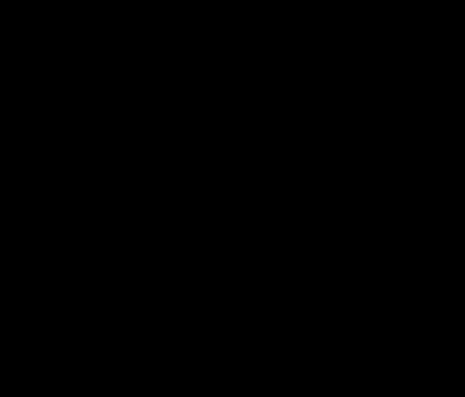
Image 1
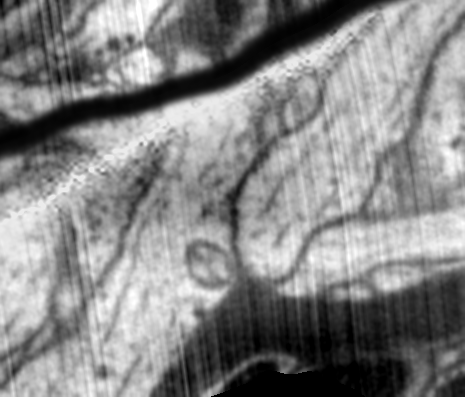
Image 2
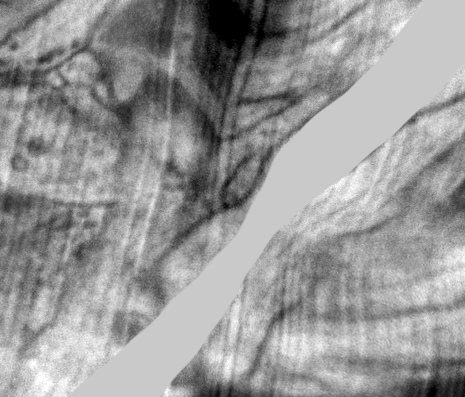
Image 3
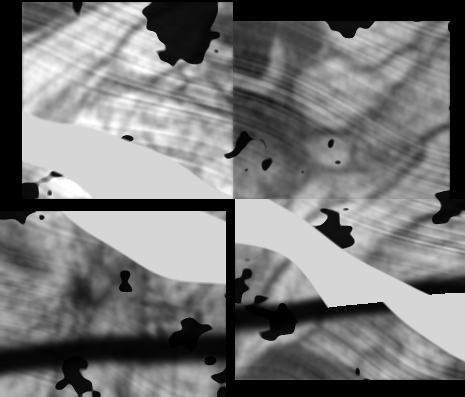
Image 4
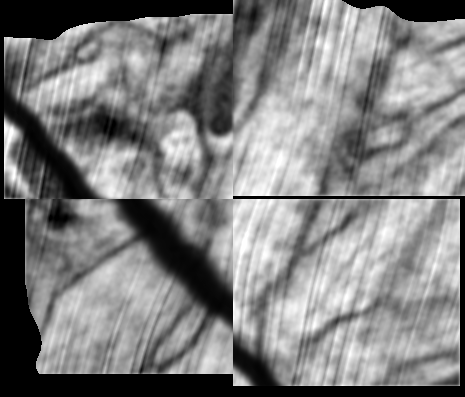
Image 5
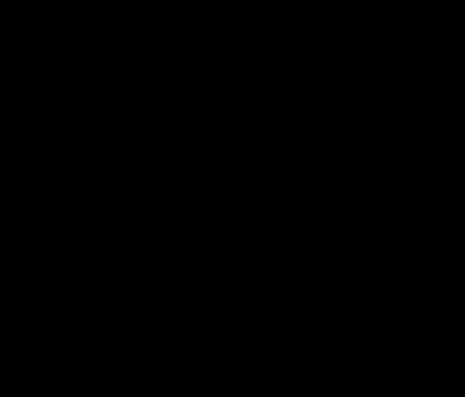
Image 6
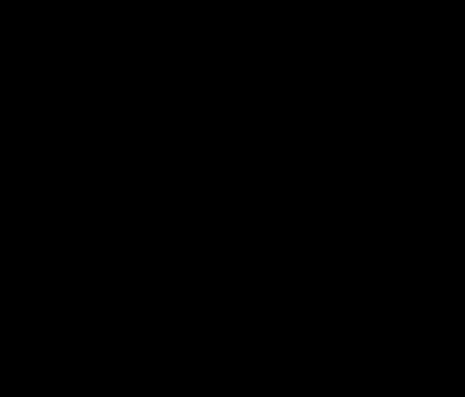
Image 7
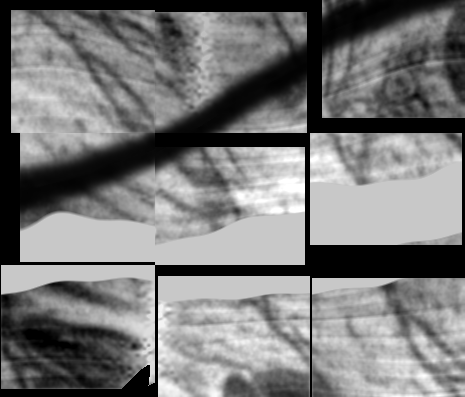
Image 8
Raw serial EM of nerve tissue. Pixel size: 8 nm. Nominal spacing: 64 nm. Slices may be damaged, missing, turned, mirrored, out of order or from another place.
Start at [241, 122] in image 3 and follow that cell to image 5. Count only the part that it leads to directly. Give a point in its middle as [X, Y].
[389, 134]

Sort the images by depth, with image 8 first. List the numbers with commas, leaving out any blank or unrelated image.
8, 5, 2, 3, 4

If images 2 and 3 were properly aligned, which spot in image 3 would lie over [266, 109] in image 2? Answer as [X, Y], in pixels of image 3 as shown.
[209, 189]

